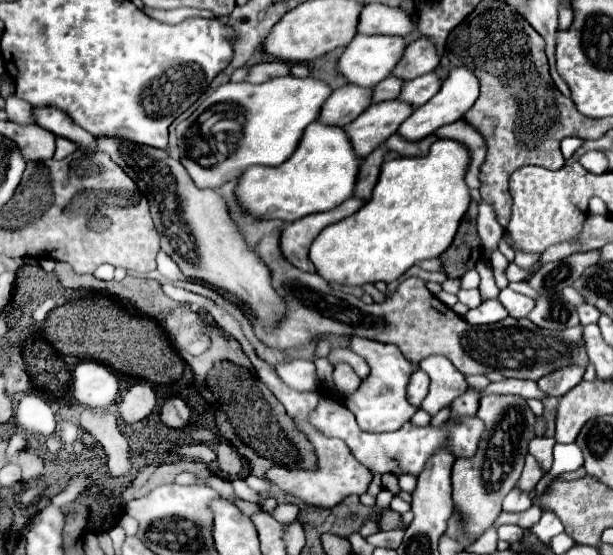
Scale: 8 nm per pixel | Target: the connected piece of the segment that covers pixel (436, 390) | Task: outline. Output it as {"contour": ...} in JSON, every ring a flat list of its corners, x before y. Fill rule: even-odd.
{"contour":[[430,356,420,362,420,368,430,376,430,392,422,402,422,410,428,414,436,414,444,406,448,406,454,398,462,396,468,390,466,378,462,372,454,368,454,364,446,356]]}

